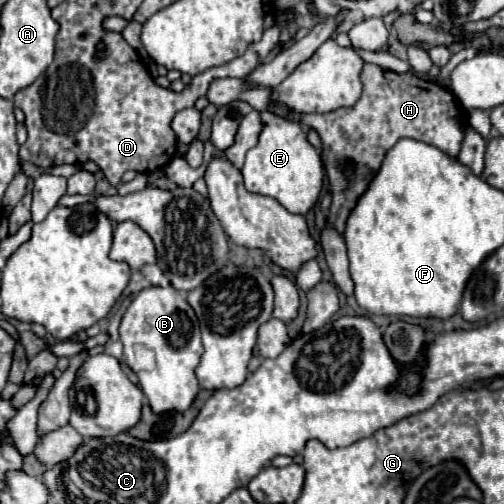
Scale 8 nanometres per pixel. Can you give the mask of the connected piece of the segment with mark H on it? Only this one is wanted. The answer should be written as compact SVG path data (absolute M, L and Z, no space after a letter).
M365 64L361 80L363 94L355 106L341 108L329 114L291 116L317 130L323 140L321 158L333 194L327 222L339 234L343 234L349 212L355 208L359 196L373 180L383 156L389 148L397 144L397 140L415 138L425 144L437 146L445 154L457 158L463 140L463 126L467 124L461 104L441 84L419 80L411 74L395 74L391 70L381 70L373 64Z

